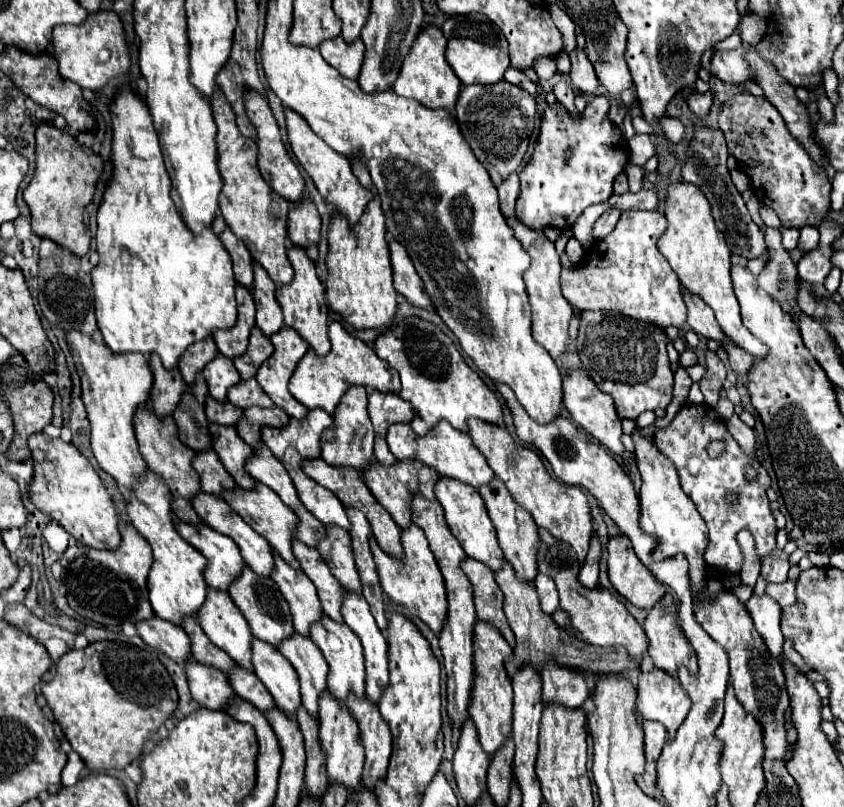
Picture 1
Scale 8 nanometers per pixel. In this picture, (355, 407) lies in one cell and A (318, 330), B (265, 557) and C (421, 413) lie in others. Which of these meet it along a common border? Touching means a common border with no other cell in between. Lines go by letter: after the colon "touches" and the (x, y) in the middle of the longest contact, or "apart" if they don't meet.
A: apart
B: apart
C: apart

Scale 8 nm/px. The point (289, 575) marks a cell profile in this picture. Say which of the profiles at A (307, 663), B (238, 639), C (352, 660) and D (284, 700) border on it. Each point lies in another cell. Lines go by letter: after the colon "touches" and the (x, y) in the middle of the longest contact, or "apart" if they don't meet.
A: touches (302, 635)
B: apart
C: touches (314, 624)
D: apart

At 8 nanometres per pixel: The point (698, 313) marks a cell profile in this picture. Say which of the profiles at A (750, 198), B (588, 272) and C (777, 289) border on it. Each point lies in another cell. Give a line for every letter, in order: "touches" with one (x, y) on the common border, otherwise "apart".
A: apart
B: touches (686, 306)
C: apart

